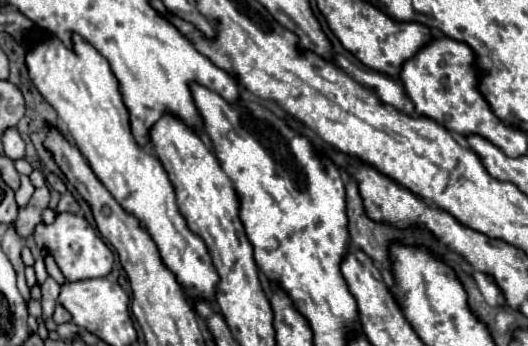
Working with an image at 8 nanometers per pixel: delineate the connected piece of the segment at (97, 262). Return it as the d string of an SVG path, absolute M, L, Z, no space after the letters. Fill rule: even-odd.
M60 213L56 215L56 221L52 225L40 223L34 231L38 247L48 247L50 255L56 259L60 271L68 281L78 279L94 279L94 277L106 277L112 271L114 265L114 253L110 247L96 235L92 225L74 213Z

